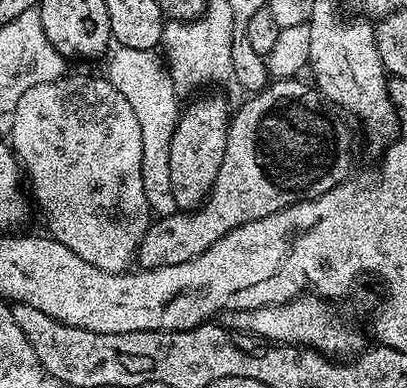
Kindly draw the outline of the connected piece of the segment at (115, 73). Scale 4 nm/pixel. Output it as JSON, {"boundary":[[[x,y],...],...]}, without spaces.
{"boundary":[[[121,47],[115,51],[107,57],[106,78],[120,91],[122,98],[130,102],[138,118],[138,126],[142,126],[142,186],[146,190],[146,202],[157,217],[172,216],[178,209],[170,184],[170,142],[180,120],[182,104],[178,102],[180,100],[171,81],[168,65],[155,51]]]}

